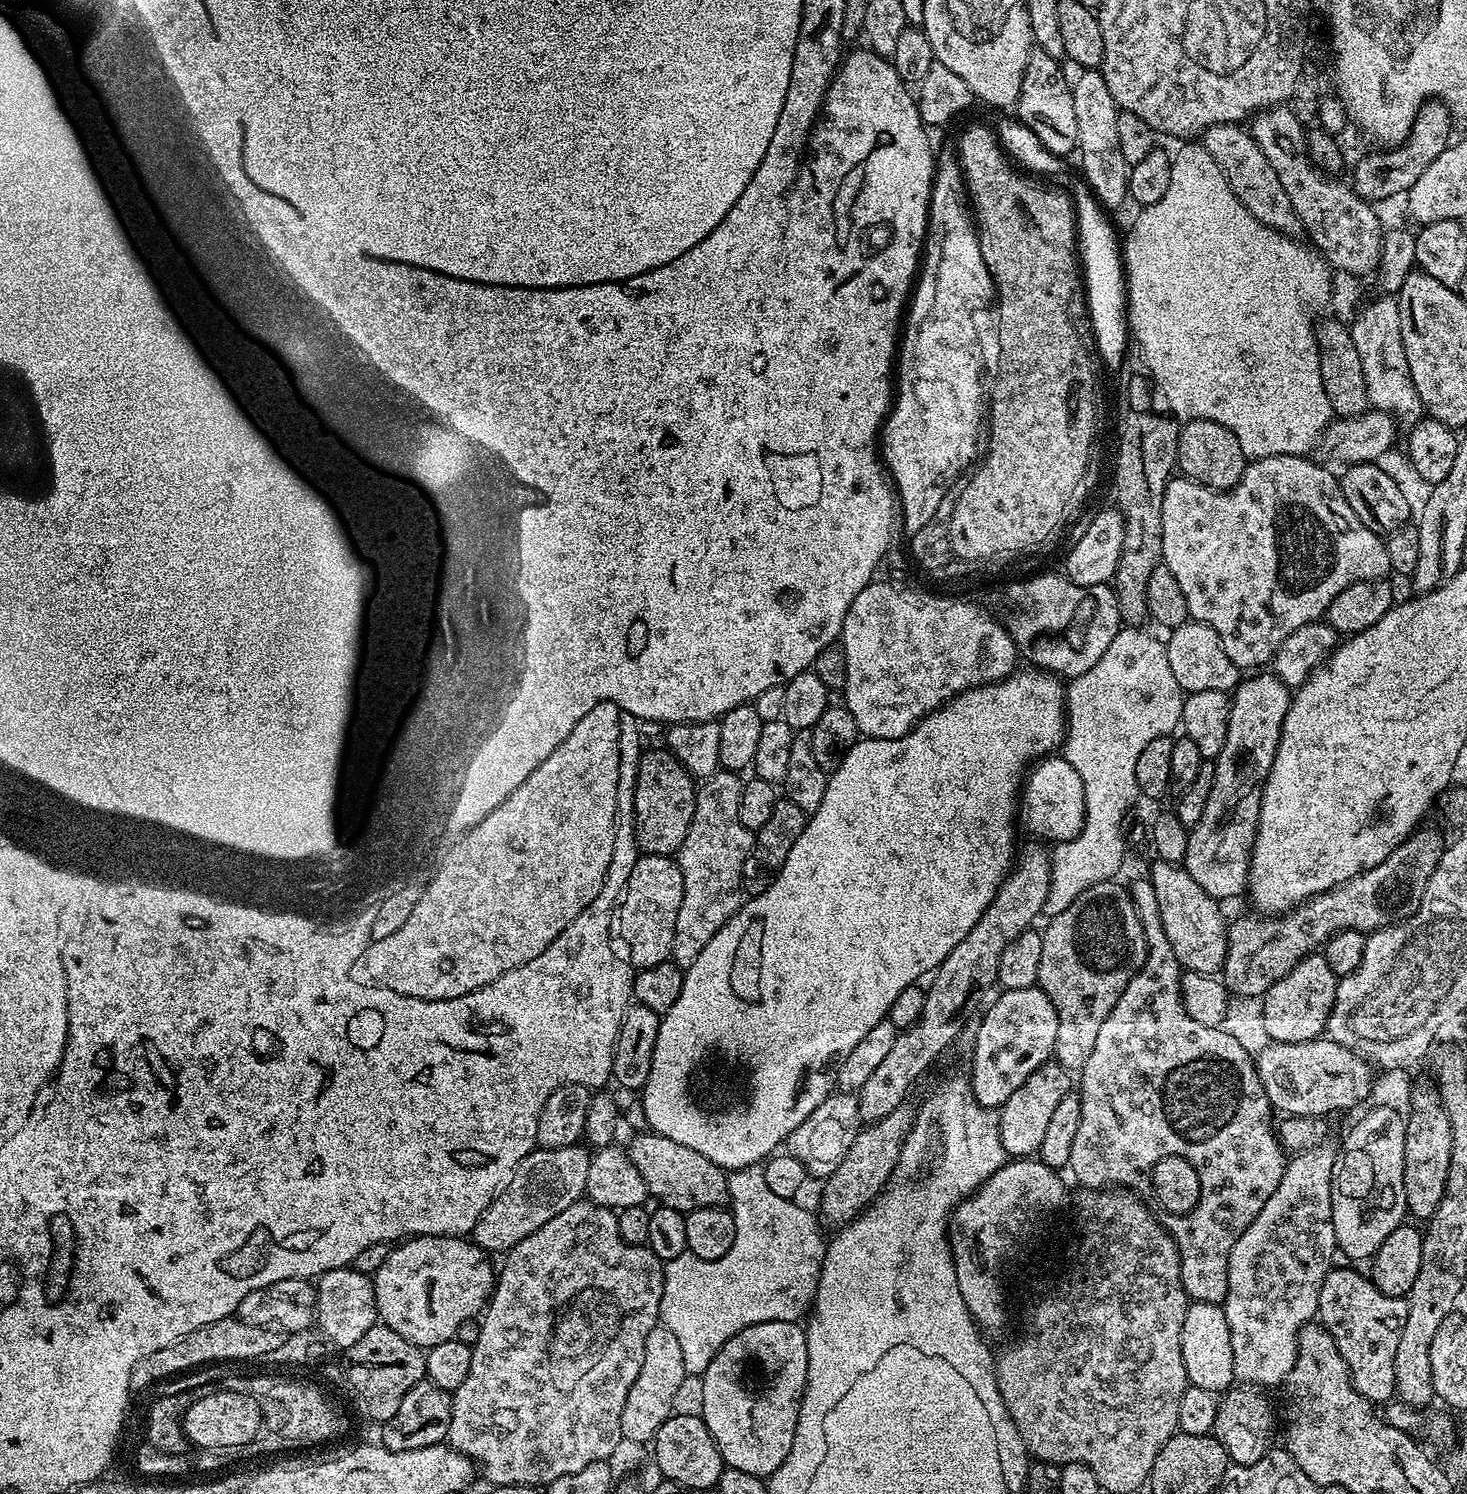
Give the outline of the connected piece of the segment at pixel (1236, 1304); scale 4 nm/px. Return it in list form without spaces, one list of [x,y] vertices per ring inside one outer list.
[[[1317,1146],[1295,1153],[1285,1163],[1282,1182],[1270,1194],[1262,1214],[1234,1242],[1228,1267],[1228,1293],[1223,1302],[1226,1322],[1230,1325],[1230,1346],[1234,1346],[1234,1374],[1245,1385],[1283,1385],[1294,1366],[1301,1330],[1317,1315],[1318,1294],[1338,1251],[1332,1221],[1332,1171],[1337,1149]]]

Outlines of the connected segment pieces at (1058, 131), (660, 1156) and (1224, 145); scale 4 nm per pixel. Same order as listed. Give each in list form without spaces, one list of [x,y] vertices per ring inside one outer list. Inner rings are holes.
[[[1033,47],[1022,74],[1020,97],[1015,102],[1014,112],[1020,123],[1038,136],[1042,146],[1054,155],[1070,157],[1077,151],[1078,121],[1074,118],[1074,98],[1069,77],[1064,77],[1061,61],[1050,58],[1046,50]]]
[[[640,1132],[633,1136],[636,1137],[630,1146],[627,1145],[626,1151],[642,1174],[649,1195],[657,1199],[660,1206],[687,1214],[696,1209],[723,1207],[729,1203],[727,1173],[717,1161],[705,1158],[696,1150],[664,1135]]]
[[[1215,124],[1210,126],[1202,134],[1202,143],[1210,158],[1222,170],[1230,190],[1266,226],[1278,230],[1283,236],[1299,237],[1304,232],[1302,222],[1298,214],[1294,214],[1294,206],[1290,206],[1290,197],[1286,195],[1286,189],[1282,187],[1282,182],[1278,174],[1274,171],[1274,166],[1262,154],[1258,142],[1252,137],[1251,131],[1240,124]]]

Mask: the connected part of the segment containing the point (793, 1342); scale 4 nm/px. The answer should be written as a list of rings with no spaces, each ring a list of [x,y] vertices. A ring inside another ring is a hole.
[[[758,1322],[746,1326],[706,1366],[704,1375],[699,1377],[700,1408],[698,1414],[706,1422],[706,1430],[714,1438],[722,1454],[725,1465],[734,1470],[746,1470],[767,1478],[786,1462],[790,1446],[794,1446],[794,1434],[798,1426],[800,1403],[804,1397],[804,1388],[808,1385],[808,1351],[806,1350],[806,1332],[799,1323]]]

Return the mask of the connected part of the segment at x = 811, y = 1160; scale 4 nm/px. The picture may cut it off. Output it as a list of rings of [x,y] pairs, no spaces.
[[[833,1091],[809,1116],[804,1117],[795,1125],[796,1128],[788,1136],[787,1155],[798,1158],[807,1170],[809,1177],[826,1178],[842,1166],[842,1158],[846,1158],[854,1138],[862,1131],[859,1114],[859,1102],[851,1092]]]

